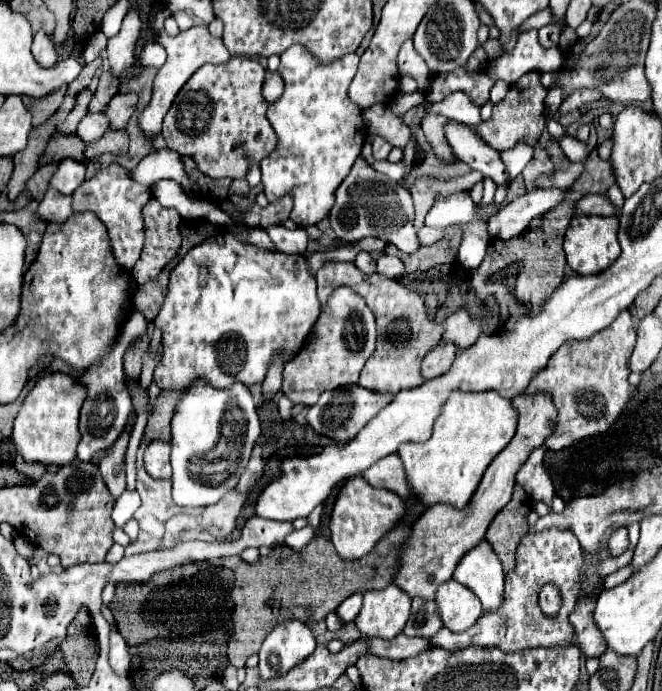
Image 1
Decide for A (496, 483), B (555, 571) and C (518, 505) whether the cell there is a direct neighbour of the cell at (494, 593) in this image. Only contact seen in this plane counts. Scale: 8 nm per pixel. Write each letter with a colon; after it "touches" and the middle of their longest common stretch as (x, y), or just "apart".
A: touches (462, 557)
B: touches (502, 601)
C: touches (496, 555)

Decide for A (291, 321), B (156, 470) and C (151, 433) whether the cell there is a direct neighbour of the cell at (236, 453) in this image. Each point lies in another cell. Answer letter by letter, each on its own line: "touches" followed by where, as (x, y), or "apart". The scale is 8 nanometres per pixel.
A: touches (216, 387)
B: touches (169, 460)
C: touches (173, 414)

